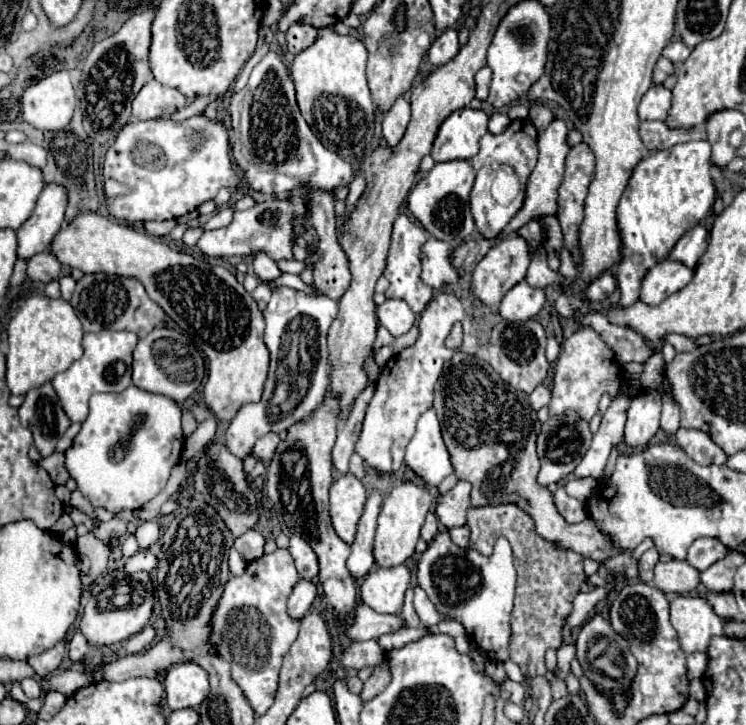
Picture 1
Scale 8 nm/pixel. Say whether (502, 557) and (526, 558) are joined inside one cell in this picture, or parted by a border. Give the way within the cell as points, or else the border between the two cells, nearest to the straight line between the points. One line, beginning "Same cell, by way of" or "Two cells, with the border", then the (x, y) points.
Two cells, with the border (469, 550), (489, 556), (492, 555), (493, 547), (501, 537), (507, 539), (511, 544), (517, 572), (514, 609), (510, 620), (511, 637)

